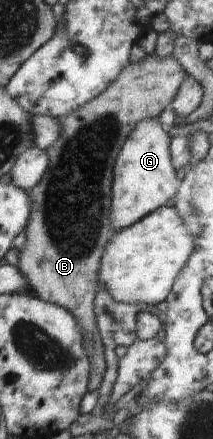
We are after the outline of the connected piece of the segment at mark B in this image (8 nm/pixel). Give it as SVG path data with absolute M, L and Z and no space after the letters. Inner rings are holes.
M154 53L147 54L144 59L129 64L102 94L58 118L61 131L58 140L45 150L48 155L47 167L38 183L27 191L30 197L30 216L24 229L26 242L22 250L19 250L19 262L16 266L38 298L64 307L80 325L90 361L88 391L99 389L106 369L104 347L93 306L99 288L101 259L107 242L114 234L110 220L114 163L136 123L145 118L157 118L175 97L186 75L186 71L172 55L158 58Z

